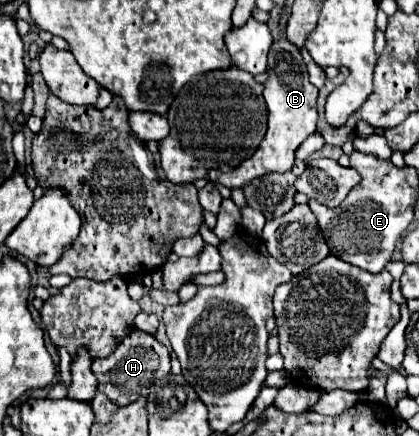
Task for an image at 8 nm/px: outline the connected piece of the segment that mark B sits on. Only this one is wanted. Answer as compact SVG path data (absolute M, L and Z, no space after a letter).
M282 34L280 42L272 44L272 50L268 54L268 82L264 84L264 100L268 106L268 132L258 146L256 154L248 160L244 160L236 170L230 170L228 174L220 174L218 170L208 172L208 182L222 184L226 188L244 188L254 178L260 178L270 172L288 172L294 166L294 154L296 148L316 132L316 98L318 88L308 80L308 70L302 60L302 54L296 46L292 46L286 36Z

